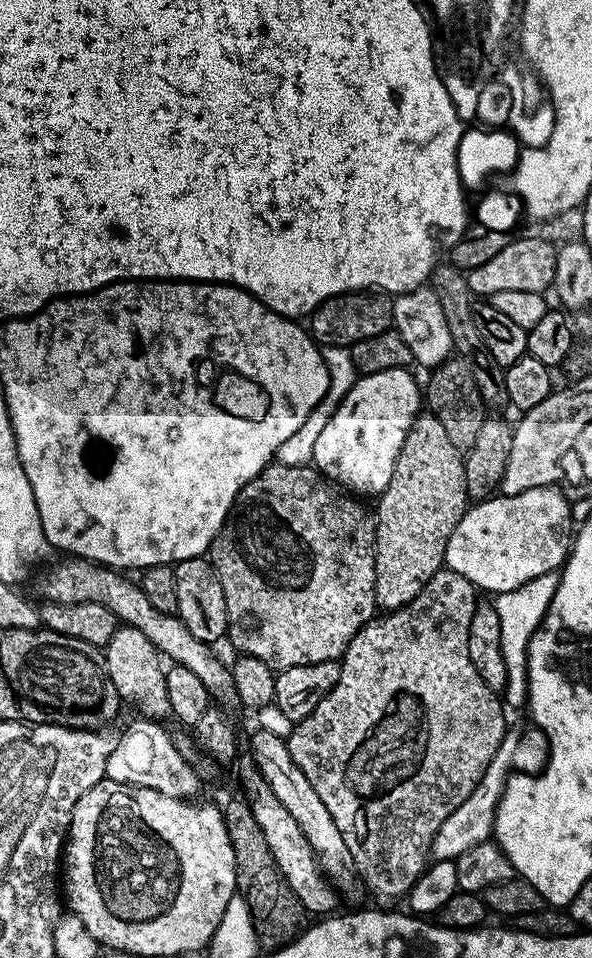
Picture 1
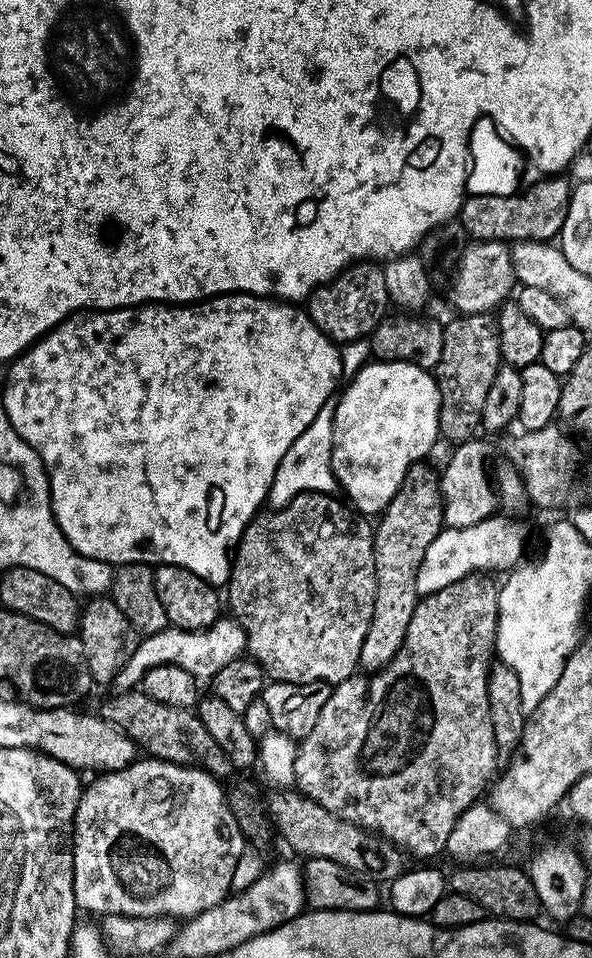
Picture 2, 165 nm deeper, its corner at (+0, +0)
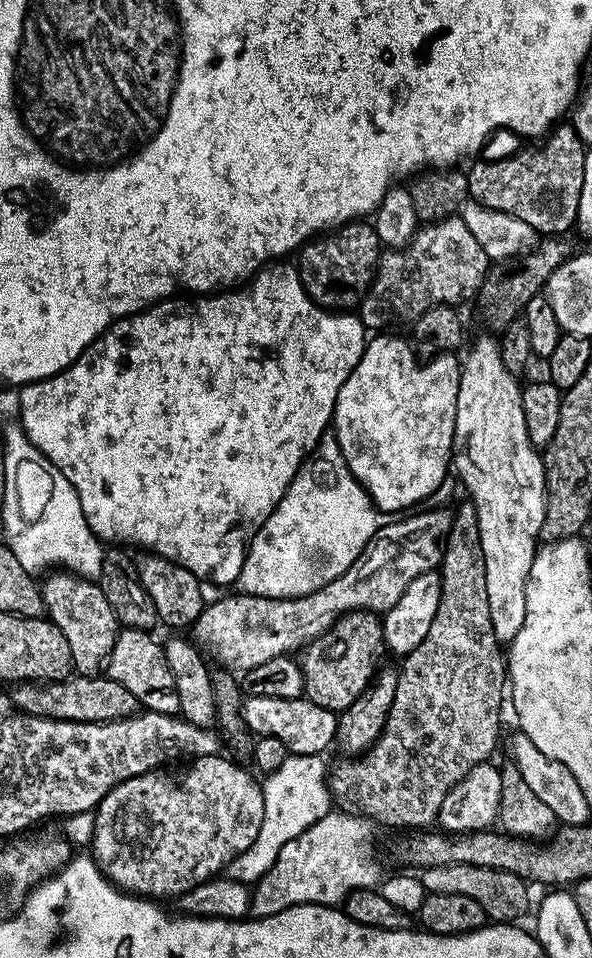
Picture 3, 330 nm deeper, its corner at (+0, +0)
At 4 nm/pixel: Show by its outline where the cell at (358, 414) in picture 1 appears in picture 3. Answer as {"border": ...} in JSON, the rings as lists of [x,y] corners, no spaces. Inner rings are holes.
{"border":[[[388,334],[373,335],[376,337],[365,343],[358,366],[354,366],[350,378],[342,382],[330,428],[350,474],[368,491],[377,509],[384,514],[404,514],[423,505],[420,503],[427,496],[439,490],[448,472],[450,476],[450,465],[454,460],[454,414],[458,406],[462,364],[452,354],[433,356],[427,362],[421,362],[407,343],[404,345],[396,336],[384,335]]]}

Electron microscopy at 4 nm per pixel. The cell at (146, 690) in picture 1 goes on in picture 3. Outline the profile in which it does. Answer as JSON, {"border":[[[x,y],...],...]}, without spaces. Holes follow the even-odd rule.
{"border":[[[60,570],[48,581],[43,581],[44,611],[58,630],[62,630],[62,638],[70,646],[72,667],[81,676],[95,676],[108,663],[108,655],[114,650],[116,633],[122,625],[116,621],[114,610],[110,610],[110,602],[106,602],[98,583],[85,580],[83,576],[69,574]]]}

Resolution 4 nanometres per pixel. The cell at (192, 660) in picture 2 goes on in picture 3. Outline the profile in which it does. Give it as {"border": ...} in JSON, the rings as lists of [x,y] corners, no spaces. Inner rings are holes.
{"border":[[[432,508],[429,512],[416,510],[403,518],[381,523],[368,539],[362,554],[338,578],[306,596],[293,600],[275,600],[265,596],[235,594],[224,596],[207,605],[204,613],[191,625],[195,643],[216,655],[221,669],[243,674],[285,654],[296,654],[313,640],[329,632],[333,624],[348,612],[383,614],[402,598],[406,586],[418,574],[437,571],[444,557],[444,540],[452,525],[452,512]],[[413,515],[413,516],[412,516]],[[405,519],[405,520],[404,520]],[[297,651],[297,652],[296,652]]]}

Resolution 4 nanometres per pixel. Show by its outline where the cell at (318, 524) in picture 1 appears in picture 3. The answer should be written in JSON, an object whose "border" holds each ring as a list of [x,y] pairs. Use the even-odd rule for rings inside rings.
{"border":[[[375,612],[346,613],[329,632],[303,649],[298,663],[304,675],[304,696],[331,712],[345,712],[368,689],[381,667],[380,655],[385,652],[381,617]]]}

